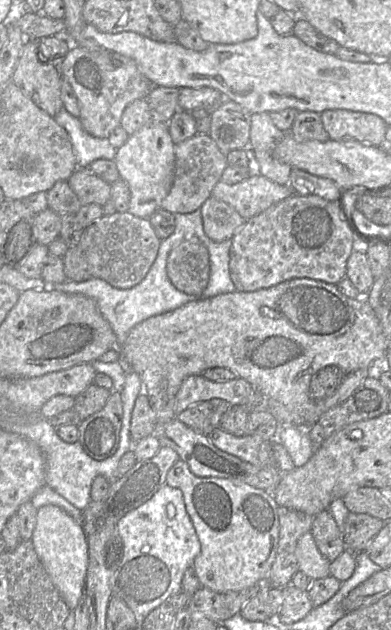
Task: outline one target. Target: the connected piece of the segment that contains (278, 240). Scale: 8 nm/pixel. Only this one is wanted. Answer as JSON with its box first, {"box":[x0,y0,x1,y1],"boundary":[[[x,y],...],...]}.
{"box":[229,195,363,291],"boundary":[[[298,195],[292,196],[281,200],[280,202],[269,207],[258,215],[246,220],[243,226],[232,237],[232,245],[230,248],[230,263],[229,270],[231,280],[233,281],[237,291],[256,291],[263,288],[269,288],[283,281],[293,278],[311,278],[315,280],[324,281],[330,284],[338,284],[347,276],[347,261],[353,250],[363,245],[358,227],[348,210],[345,202],[341,201],[328,201],[316,195]]]}

